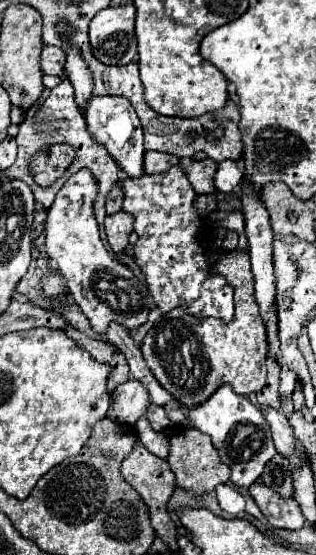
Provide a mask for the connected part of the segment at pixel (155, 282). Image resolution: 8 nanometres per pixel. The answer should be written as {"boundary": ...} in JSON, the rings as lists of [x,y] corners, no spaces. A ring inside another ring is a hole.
{"boundary":[[[176,165],[164,173],[122,179],[124,211],[134,217],[134,231],[140,239],[134,245],[134,259],[140,265],[148,289],[162,313],[182,305],[196,317],[218,317],[228,323],[234,315],[232,287],[222,275],[208,275],[208,263],[198,237],[202,235],[200,215],[192,209],[196,193],[184,171]]]}

